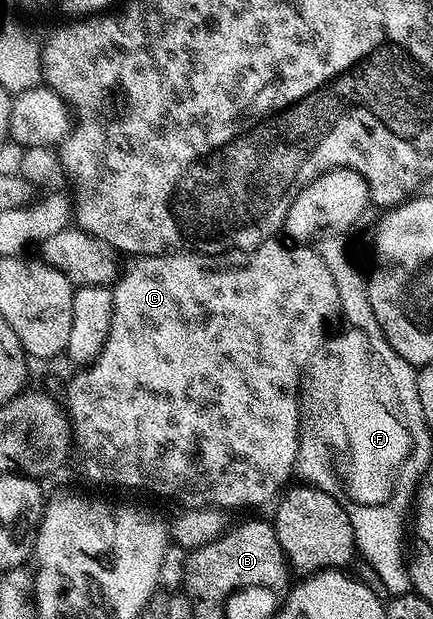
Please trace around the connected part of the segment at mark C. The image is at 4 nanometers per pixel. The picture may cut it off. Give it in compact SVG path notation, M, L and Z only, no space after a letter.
M273 240L273 241L270 241L270 242L263 242L263 243L262 243L262 244L261 244L261 245L260 245L260 246L259 246L259 247L258 247L258 248L257 248L257 249L256 249L256 250L229 250L229 251L228 251L228 253L227 253L227 254L193 254L193 253L191 253L191 252L181 252L181 253L179 253L179 254L145 254L145 255L143 255L143 256L136 256L136 257L133 257L133 258L132 258L132 259L131 259L131 261L129 261L129 262L132 262L132 263L130 263L130 264L129 264L129 266L128 266L128 267L126 267L126 268L125 268L125 270L124 270L124 267L123 267L123 270L122 270L122 273L121 273L121 274L120 274L120 275L119 275L119 277L117 277L117 279L116 279L116 281L115 281L115 283L114 283L114 285L113 285L113 286L112 286L112 295L113 295L113 296L114 296L114 312L113 312L113 313L112 313L112 319L111 319L111 320L110 320L110 336L106 336L106 344L105 344L105 345L104 345L104 347L103 347L103 348L102 348L102 352L101 352L101 353L100 353L100 355L99 355L99 356L98 356L98 357L96 357L96 358L95 358L95 359L94 359L94 360L93 360L93 362L92 362L92 363L90 363L90 365L89 365L89 366L88 366L88 367L87 367L87 368L80 368L80 369L77 369L77 370L80 370L80 371L78 371L78 372L77 372L77 374L76 374L76 375L74 375L74 376L73 376L73 378L72 378L72 379L71 379L71 377L69 377L69 378L68 378L68 379L67 379L67 382L66 382L66 397L67 397L67 396L68 396L68 406L67 406L67 404L66 404L66 415L67 415L67 419L68 419L68 421L69 421L69 422L70 422L70 423L71 423L71 449L72 449L72 450L73 450L73 451L74 451L74 456L75 456L75 452L76 452L76 462L77 462L77 464L78 464L78 465L80 465L80 470L81 470L81 472L82 472L82 473L84 473L84 474L85 474L85 476L86 476L86 477L88 477L88 478L89 478L89 480L90 480L90 481L92 481L92 482L93 482L93 484L94 484L94 485L96 485L96 486L117 486L117 488L118 488L118 489L120 489L120 490L145 490L145 492L146 492L146 493L148 493L148 494L157 494L157 496L158 496L158 497L160 497L160 498L169 498L169 500L170 500L170 501L172 501L172 502L177 502L177 504L178 504L178 505L177 505L177 507L180 507L180 508L183 508L183 509L186 509L186 510L207 510L207 509L209 509L209 508L215 508L215 509L218 509L218 510L222 510L222 511L225 511L225 512L231 512L231 510L232 510L232 509L234 509L234 508L235 508L235 506L260 506L260 505L262 505L262 504L263 504L263 502L268 502L268 501L270 501L270 502L269 502L269 503L271 503L271 502L272 502L272 501L273 501L273 499L275 499L275 498L276 498L276 497L277 497L277 495L279 495L279 494L280 494L280 493L281 493L281 491L283 491L283 490L284 490L284 489L285 489L285 487L287 487L287 486L288 486L288 485L289 485L289 482L290 482L290 479L288 479L288 477L290 477L290 476L291 476L291 477L293 477L293 474L294 474L294 471L295 471L295 469L296 469L296 453L297 453L297 452L298 452L298 444L299 444L299 443L300 443L300 435L301 435L301 428L300 428L300 379L301 379L301 378L303 378L303 376L304 376L304 372L305 372L305 370L307 370L307 369L308 369L308 361L309 361L309 360L310 360L310 356L314 356L314 352L318 352L318 348L319 348L319 347L320 347L320 346L323 346L323 345L324 345L324 343L325 343L325 341L326 341L326 335L327 335L327 334L328 334L328 333L329 333L329 330L328 330L328 325L330 325L330 324L331 324L331 322L332 322L332 321L334 321L334 320L335 320L335 318L338 318L338 315L339 315L339 314L340 314L340 301L339 301L339 300L338 300L338 284L334 284L334 275L333 275L333 273L331 273L331 272L330 272L330 268L328 268L328 267L327 267L327 266L326 266L326 260L324 260L324 259L323 259L323 258L322 258L322 256L321 256L321 255L320 255L320 252L319 252L319 249L316 249L316 248L313 248L313 247L312 247L312 246L311 246L311 245L308 245L308 244L292 244L292 245L288 245L288 246L283 246L283 244L282 244L282 243L280 243L280 240Z

